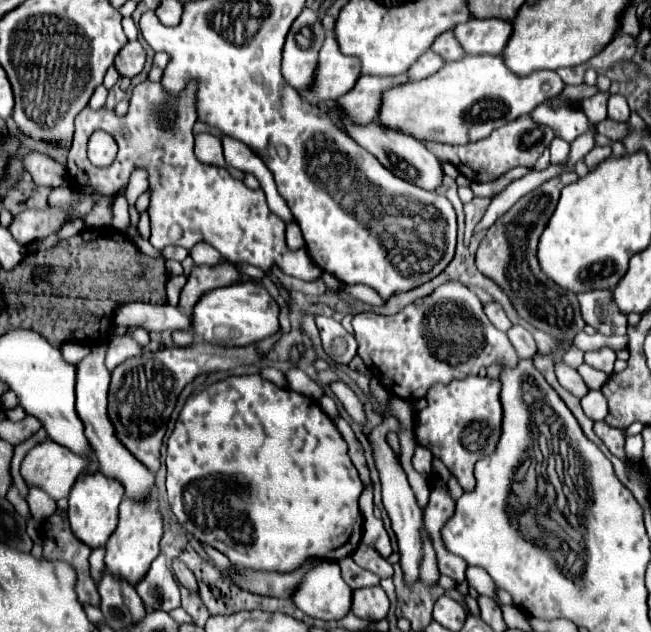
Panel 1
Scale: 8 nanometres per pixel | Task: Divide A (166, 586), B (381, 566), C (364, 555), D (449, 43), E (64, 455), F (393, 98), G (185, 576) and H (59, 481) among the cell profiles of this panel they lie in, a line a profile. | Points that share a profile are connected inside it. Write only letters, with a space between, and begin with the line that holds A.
A
B C
D
E H
F
G

